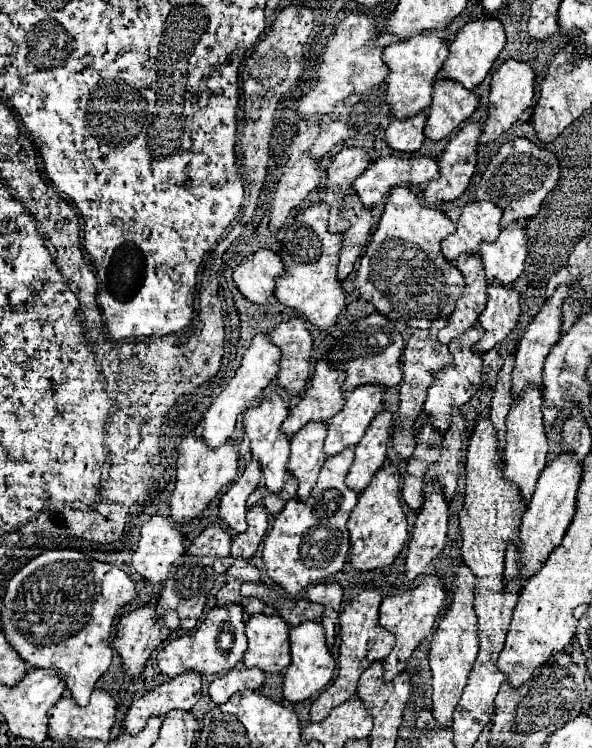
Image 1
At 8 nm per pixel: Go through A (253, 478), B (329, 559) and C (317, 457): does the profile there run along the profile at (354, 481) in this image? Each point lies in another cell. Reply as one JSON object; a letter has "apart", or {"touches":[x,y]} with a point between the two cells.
{"A":"apart","B":{"touches":[348,472]},"C":"apart"}

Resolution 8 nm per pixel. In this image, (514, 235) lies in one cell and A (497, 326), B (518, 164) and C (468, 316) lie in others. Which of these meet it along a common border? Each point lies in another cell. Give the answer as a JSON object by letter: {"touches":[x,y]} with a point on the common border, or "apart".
{"A":{"touches":[499,284]},"B":{"touches":[508,224]},"C":{"touches":[482,267]}}

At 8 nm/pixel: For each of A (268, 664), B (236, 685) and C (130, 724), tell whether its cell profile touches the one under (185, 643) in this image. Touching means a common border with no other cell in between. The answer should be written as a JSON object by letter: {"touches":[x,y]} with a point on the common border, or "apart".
{"A":{"touches":[245,638]},"B":{"touches":[227,671]},"C":{"touches":[183,673]}}

